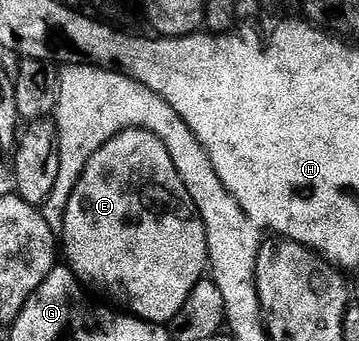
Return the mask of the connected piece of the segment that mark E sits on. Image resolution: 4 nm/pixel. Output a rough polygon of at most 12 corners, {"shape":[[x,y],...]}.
{"shape":[[124,130],[85,165],[63,258],[168,324],[209,261],[167,148]]}

